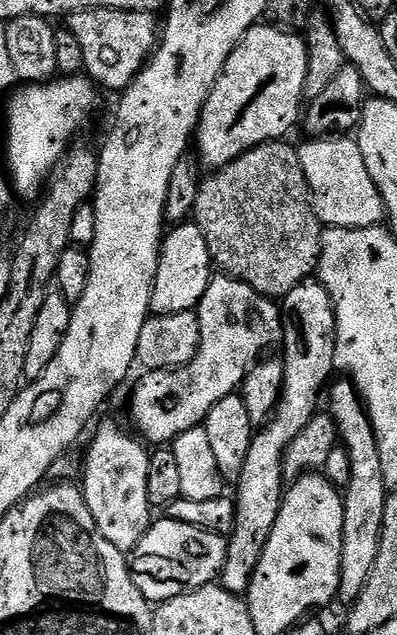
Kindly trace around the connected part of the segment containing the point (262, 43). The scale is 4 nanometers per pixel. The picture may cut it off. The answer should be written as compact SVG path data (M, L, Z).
M279 25L263 26L250 27L247 36L235 46L233 53L229 53L229 61L225 61L223 72L217 77L205 101L197 128L197 155L204 168L224 167L254 147L282 140L300 122L301 108L305 103L303 85L307 72L307 44L304 36L290 35L289 32L282 31L279 28L282 26Z

